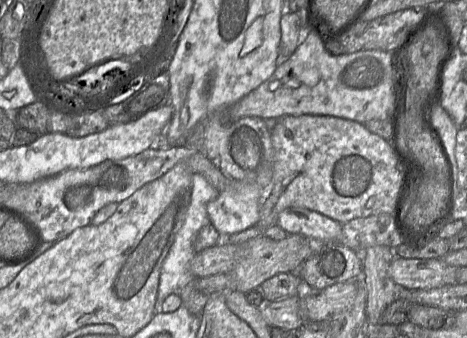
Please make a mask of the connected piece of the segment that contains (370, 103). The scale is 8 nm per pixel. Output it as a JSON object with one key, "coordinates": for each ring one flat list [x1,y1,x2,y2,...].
{"coordinates":[[321,27,317,34,310,33,292,55,276,67,274,73,266,81,238,102,215,114,219,114,219,119,224,123,234,123,249,116,268,120,287,115,333,116,362,124,371,120,392,120,395,103,391,53,381,50,361,50,350,54,331,55,325,47,325,43,329,41,331,37]]}

